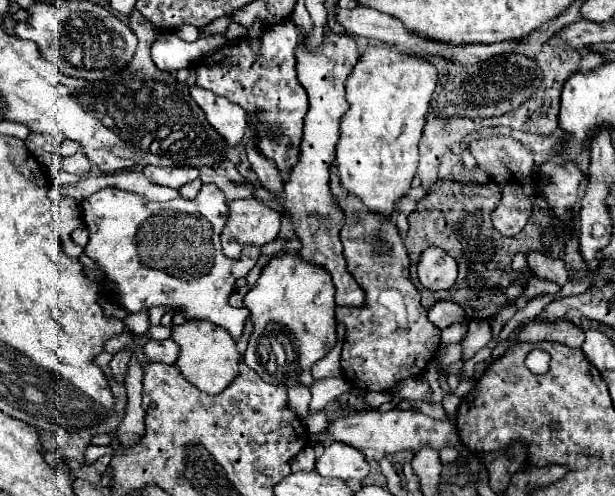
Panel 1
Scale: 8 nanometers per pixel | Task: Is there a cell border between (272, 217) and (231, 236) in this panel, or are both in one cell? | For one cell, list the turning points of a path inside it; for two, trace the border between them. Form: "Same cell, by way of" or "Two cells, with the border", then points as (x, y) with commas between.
Same cell, by way of (251, 235)

